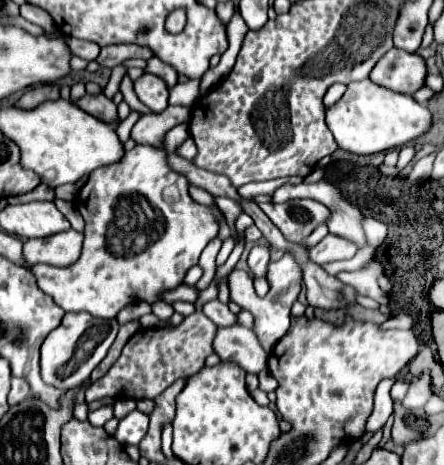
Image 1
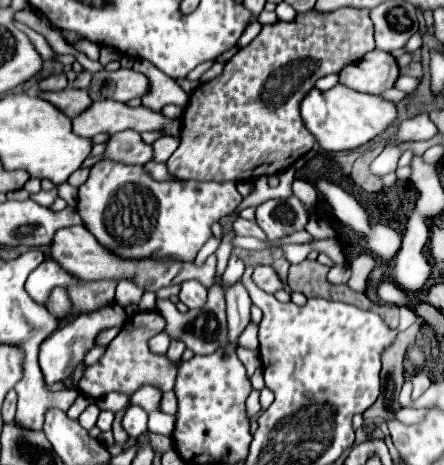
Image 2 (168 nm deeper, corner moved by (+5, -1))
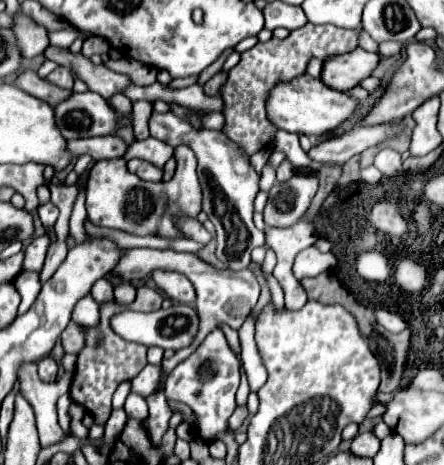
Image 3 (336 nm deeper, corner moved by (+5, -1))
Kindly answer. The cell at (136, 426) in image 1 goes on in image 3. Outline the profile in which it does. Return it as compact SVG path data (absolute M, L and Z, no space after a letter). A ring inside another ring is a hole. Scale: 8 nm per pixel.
M131 392L131 394L127 396L127 400L125 400L125 406L123 406L123 408L125 408L127 416L131 416L131 418L147 418L147 416L149 416L145 398L143 398L143 396L139 396L139 394L135 394L135 392Z

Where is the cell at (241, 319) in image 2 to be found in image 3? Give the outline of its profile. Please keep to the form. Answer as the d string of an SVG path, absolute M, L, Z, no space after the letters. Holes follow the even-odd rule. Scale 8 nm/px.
M213 330L201 344L199 348L179 362L173 372L167 376L165 384L165 396L169 400L187 404L195 414L197 414L197 432L195 436L211 442L219 436L219 432L227 432L227 418L235 412L235 392L239 388L241 380L241 370L239 370L239 360L229 348L225 336L221 330Z

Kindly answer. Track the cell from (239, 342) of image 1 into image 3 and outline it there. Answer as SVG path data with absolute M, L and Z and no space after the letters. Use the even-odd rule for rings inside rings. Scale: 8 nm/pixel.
M175 302L167 310L157 310L157 312L135 312L135 310L123 310L111 318L111 330L121 336L123 340L145 344L145 346L159 346L163 350L179 350L185 348L193 342L195 334L199 328L199 314L193 306Z

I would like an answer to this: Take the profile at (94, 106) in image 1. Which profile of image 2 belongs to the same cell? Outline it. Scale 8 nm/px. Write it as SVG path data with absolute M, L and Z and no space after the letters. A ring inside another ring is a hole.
M67 88L61 92L39 92L39 96L43 96L47 102L55 104L63 114L67 114L69 118L79 116L81 112L85 112L91 106L91 98L87 94L87 90L75 90L75 88Z

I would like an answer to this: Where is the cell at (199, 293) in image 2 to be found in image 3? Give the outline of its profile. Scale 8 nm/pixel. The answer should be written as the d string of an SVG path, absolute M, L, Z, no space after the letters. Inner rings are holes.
M155 270L153 280L159 290L163 290L171 300L193 304L195 302L195 288L189 282L189 278L181 272L169 272L169 270Z

